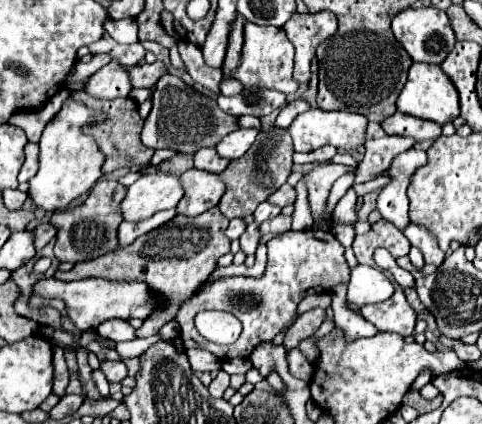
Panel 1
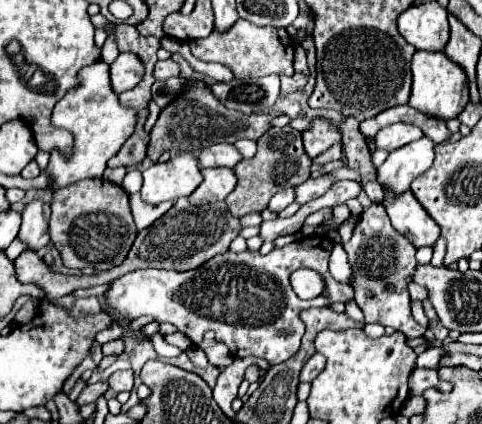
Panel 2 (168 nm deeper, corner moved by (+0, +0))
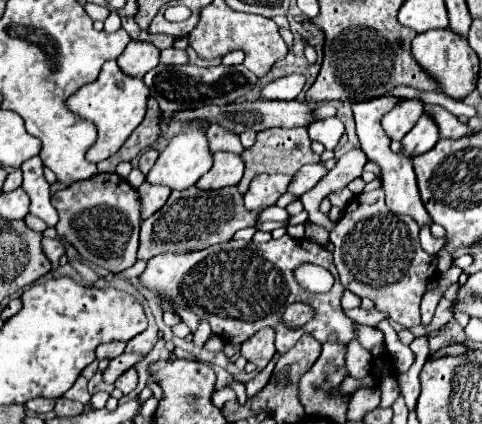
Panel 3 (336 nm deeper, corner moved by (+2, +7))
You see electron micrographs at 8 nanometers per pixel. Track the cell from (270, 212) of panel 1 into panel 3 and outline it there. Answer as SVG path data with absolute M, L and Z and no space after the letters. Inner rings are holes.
M307 164L303 166L291 180L291 188L287 188L287 192L301 196L303 192L311 190L323 176L327 174L327 170L321 164Z

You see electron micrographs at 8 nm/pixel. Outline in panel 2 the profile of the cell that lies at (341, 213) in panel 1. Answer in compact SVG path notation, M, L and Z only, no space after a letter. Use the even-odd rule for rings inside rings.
M393 123L389 127L383 127L377 133L377 147L393 151L393 149L399 149L399 147L403 147L403 145L407 145L419 137L423 137L423 131L417 125Z

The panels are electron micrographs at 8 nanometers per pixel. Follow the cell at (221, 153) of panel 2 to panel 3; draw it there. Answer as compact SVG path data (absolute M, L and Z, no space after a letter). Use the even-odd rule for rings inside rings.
M217 124L207 128L207 142L209 142L209 148L211 148L213 154L215 152L233 152L233 154L241 154L243 152L239 136L233 134L233 132L223 130Z

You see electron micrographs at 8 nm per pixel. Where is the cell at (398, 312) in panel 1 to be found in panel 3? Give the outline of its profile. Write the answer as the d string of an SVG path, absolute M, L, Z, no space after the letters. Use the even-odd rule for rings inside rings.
M381 188L359 194L359 198L355 196L349 202L349 206L343 212L343 218L337 222L337 226L331 232L331 242L335 244L335 250L333 250L335 266L347 290L357 294L359 298L371 298L379 312L385 312L391 320L399 322L403 328L413 328L421 324L419 302L421 302L421 296L425 294L427 280L437 274L437 262L435 262L435 256L427 254L419 246L419 226L415 224L415 220L411 220L409 216L397 216L389 212L389 208L385 206L385 194Z

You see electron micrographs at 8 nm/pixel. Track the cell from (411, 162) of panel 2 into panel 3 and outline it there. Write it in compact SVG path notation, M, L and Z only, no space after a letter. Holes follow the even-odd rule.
M425 114L419 118L419 122L415 124L415 128L411 132L407 132L401 140L403 150L399 152L405 158L413 158L419 154L425 154L433 148L433 144L439 140L439 132L437 126L433 124L433 120Z

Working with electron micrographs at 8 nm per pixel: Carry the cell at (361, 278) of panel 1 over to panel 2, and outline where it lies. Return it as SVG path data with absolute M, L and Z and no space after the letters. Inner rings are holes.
M335 245L331 251L329 271L341 283L349 283L349 279L351 279L351 267L347 263L347 255L345 255L345 249L341 245Z

